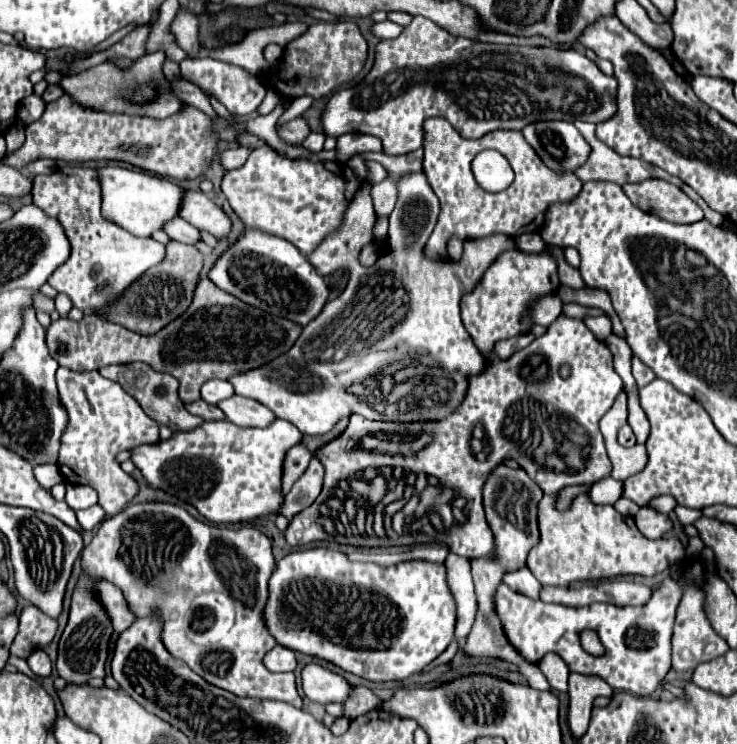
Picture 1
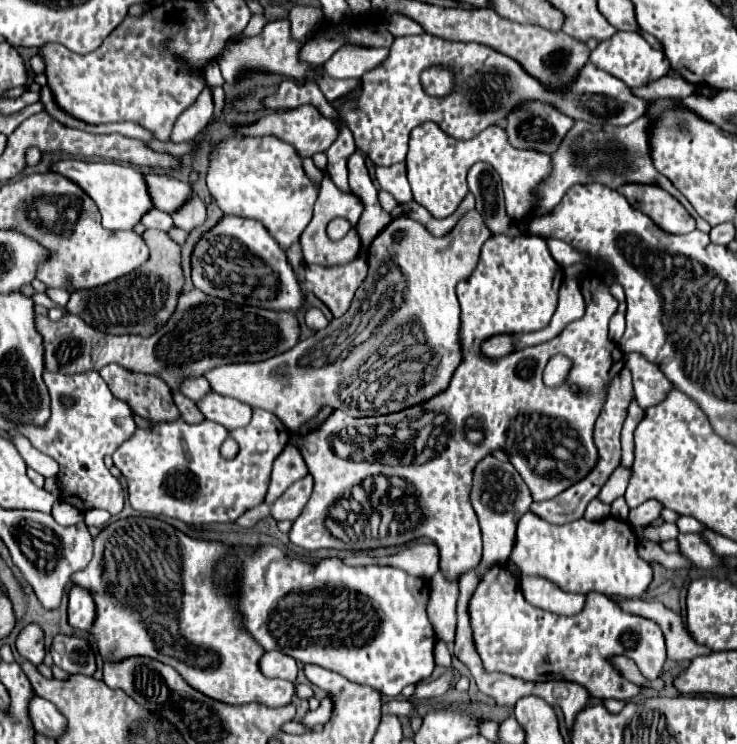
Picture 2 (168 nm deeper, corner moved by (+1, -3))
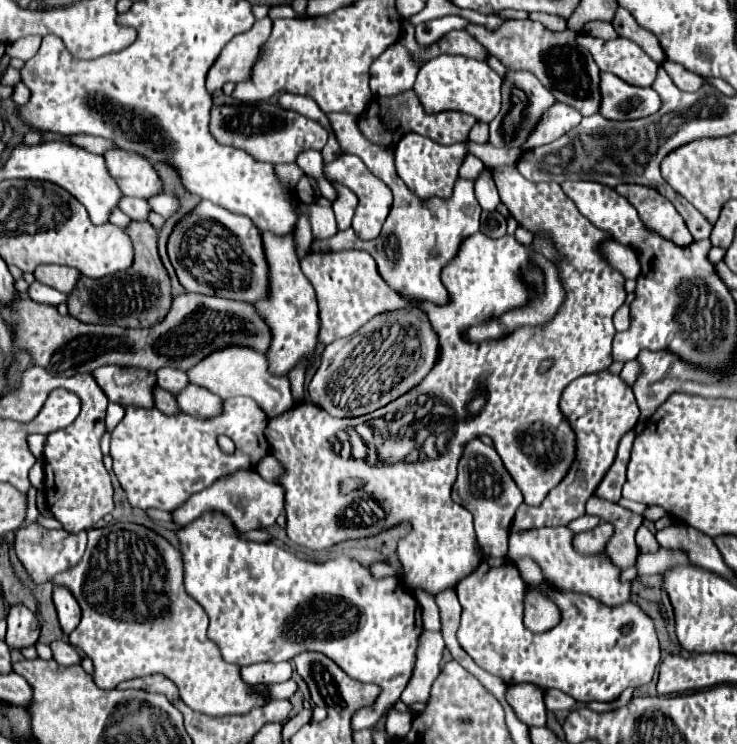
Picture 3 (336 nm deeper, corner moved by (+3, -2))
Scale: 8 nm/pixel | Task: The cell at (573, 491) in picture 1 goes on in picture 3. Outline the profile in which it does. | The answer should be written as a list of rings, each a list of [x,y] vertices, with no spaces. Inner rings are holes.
[[[609,371],[581,375],[579,379],[569,383],[561,395],[559,407],[563,417],[567,419],[567,423],[577,435],[575,461],[571,463],[563,481],[549,491],[549,495],[539,507],[531,507],[523,503],[517,509],[511,525],[513,531],[529,531],[537,527],[559,527],[585,515],[585,503],[593,495],[593,489],[597,489],[597,483],[601,483],[601,477],[605,477],[609,465],[613,463],[621,437],[629,429],[633,429],[639,419],[639,409],[637,409],[633,391],[625,389],[619,377]]]

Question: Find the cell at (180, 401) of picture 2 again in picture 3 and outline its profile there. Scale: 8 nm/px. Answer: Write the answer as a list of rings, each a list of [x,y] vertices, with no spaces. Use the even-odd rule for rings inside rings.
[[[159,387],[153,389],[153,401],[155,401],[155,409],[159,409],[161,413],[167,413],[167,415],[173,415],[177,413],[177,401],[173,397],[173,393],[169,391],[163,391]]]

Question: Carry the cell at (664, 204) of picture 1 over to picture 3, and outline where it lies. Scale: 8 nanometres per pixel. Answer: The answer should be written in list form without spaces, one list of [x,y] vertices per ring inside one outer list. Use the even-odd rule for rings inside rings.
[[[617,185],[617,193],[621,193],[639,213],[639,219],[649,231],[655,231],[659,237],[673,241],[679,247],[687,247],[693,243],[689,231],[685,229],[685,221],[673,205],[655,189],[641,185]]]

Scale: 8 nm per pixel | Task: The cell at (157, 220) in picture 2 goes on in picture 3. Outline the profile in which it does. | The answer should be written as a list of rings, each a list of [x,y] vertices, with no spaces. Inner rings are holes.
[[[121,197],[119,209],[123,213],[127,213],[135,221],[145,221],[147,219],[147,213],[149,213],[147,201],[145,199],[137,199],[137,197]]]

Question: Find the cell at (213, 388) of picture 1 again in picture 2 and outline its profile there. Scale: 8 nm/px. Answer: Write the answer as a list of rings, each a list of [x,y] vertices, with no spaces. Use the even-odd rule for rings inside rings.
[[[189,378],[187,382],[183,382],[183,390],[181,390],[187,398],[199,402],[201,398],[205,398],[211,390],[211,384],[207,382],[207,378]]]

